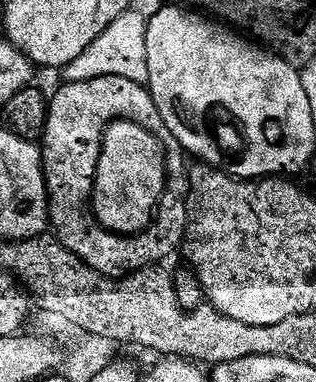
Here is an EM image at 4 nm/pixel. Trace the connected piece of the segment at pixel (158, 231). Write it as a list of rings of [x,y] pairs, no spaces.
[[[113,76],[73,84],[64,82],[61,85],[56,93],[51,93],[48,121],[42,137],[44,181],[48,187],[50,224],[56,239],[94,271],[109,278],[123,278],[144,267],[167,261],[167,256],[179,245],[181,247],[187,237],[190,217],[184,198],[169,193],[166,198],[168,208],[163,207],[153,223],[139,235],[109,232],[96,220],[92,208],[88,207],[92,203],[104,132],[111,122],[125,118],[139,122],[155,121],[156,103],[152,93],[145,85],[130,82],[130,78]]]

